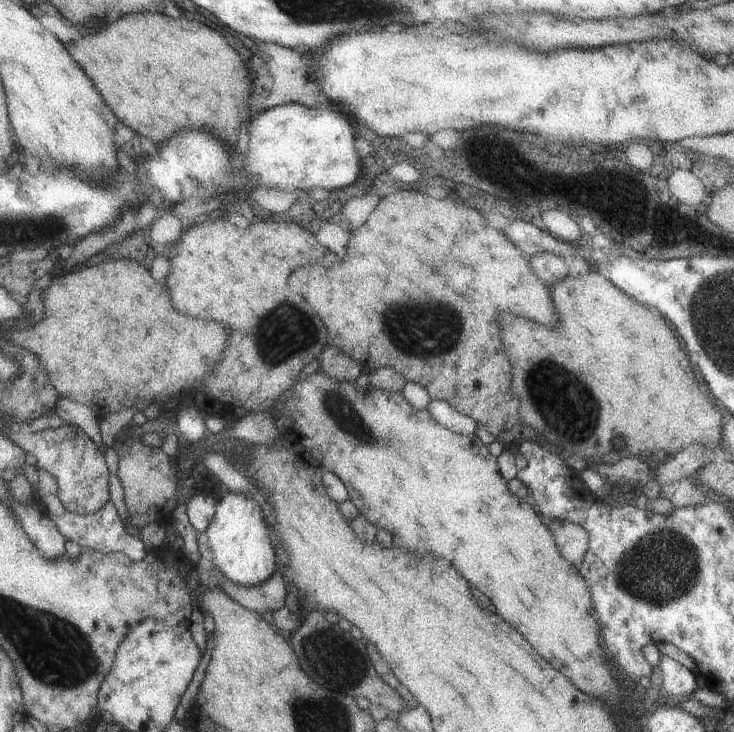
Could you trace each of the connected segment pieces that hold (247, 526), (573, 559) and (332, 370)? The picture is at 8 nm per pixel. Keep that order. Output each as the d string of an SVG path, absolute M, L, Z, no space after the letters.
M227 489L216 496L214 513L205 532L197 535L196 541L201 560L213 564L223 578L237 586L257 586L277 570L275 554L269 544L269 528L263 522L261 510L243 494Z
M551 519L548 521L547 530L553 534L553 540L559 554L571 566L578 567L582 560L585 551L587 550L588 534L587 531L575 523Z
M325 346L317 359L319 361L318 371L337 382L353 383L361 374L362 366L352 358L345 356L337 347L327 348Z

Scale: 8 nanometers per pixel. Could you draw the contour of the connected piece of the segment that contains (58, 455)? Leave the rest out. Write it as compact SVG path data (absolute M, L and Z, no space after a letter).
M63 423L57 428L47 428L35 433L25 430L13 433L9 428L2 429L13 443L35 458L34 466L37 470L48 472L55 478L57 494L54 495L67 511L91 514L109 501L109 472L103 454L78 426Z

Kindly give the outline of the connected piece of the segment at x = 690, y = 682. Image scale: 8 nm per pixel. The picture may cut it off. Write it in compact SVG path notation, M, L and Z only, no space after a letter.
M668 656L660 658L661 693L679 698L691 697L698 688L697 676L683 664L675 662Z

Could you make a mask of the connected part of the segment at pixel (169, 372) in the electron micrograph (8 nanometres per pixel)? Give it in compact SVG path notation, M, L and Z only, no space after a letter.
M103 260L103 264L79 268L63 276L55 275L51 284L41 292L41 302L45 308L43 320L29 330L13 330L11 342L29 350L45 366L45 374L51 386L63 398L88 406L101 420L109 412L123 406L135 406L143 410L149 404L165 402L179 392L189 390L195 382L203 382L203 376L211 372L213 364L219 360L227 328L219 322L195 320L181 316L173 310L169 294L159 286L151 274L137 262L127 260Z

